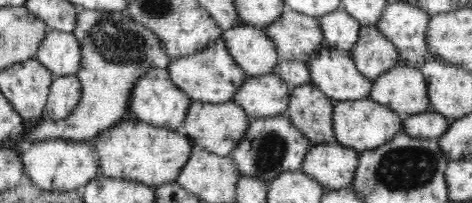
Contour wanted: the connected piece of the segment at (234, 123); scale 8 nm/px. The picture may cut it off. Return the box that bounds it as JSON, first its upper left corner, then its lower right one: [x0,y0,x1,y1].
[182,101,251,157]

